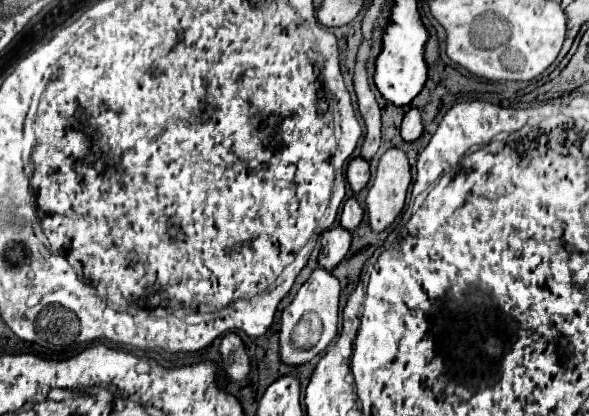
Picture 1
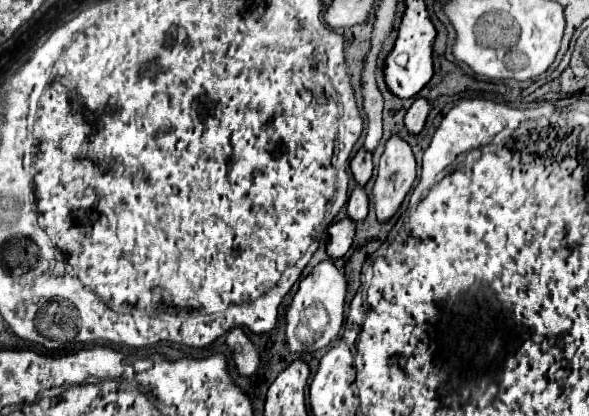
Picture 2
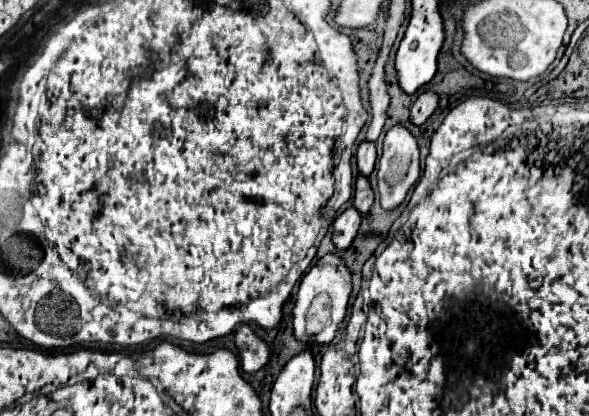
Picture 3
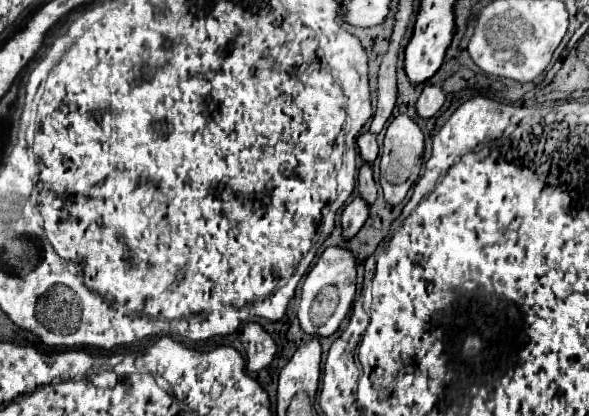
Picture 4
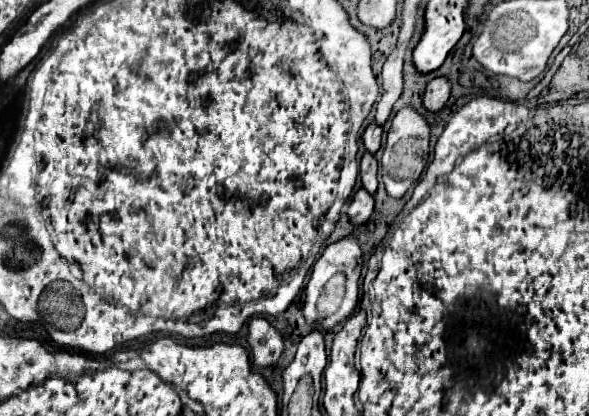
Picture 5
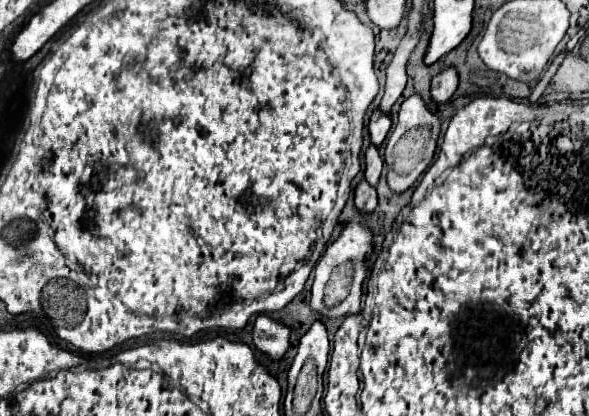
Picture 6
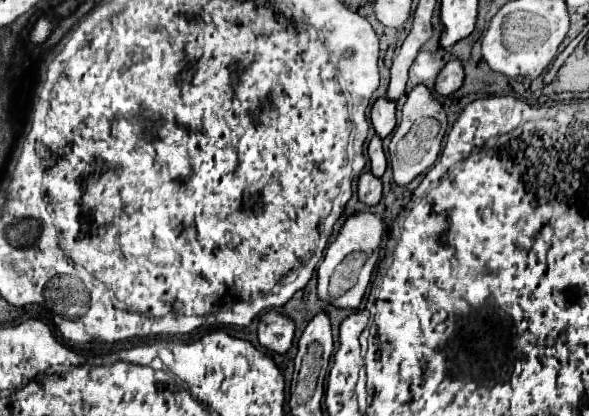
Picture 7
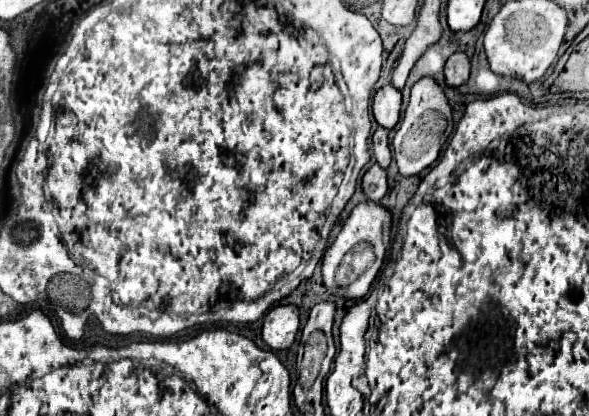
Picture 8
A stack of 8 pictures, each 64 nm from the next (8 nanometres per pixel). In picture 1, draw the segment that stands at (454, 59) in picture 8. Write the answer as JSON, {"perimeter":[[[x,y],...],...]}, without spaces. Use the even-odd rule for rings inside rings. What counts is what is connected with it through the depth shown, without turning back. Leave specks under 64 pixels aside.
{"perimeter":[[[412,108],[406,116],[404,122],[400,126],[400,136],[404,142],[414,142],[418,140],[422,134],[422,120],[420,120],[420,110]]]}

